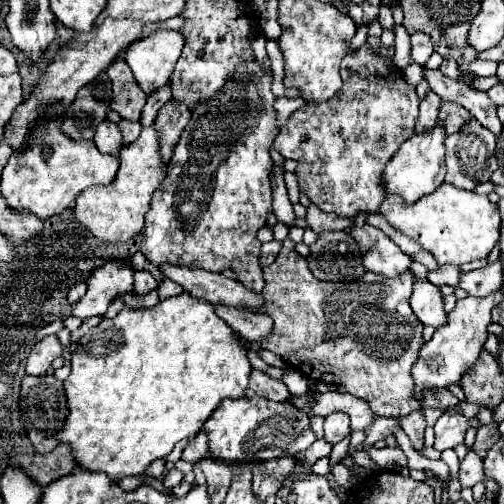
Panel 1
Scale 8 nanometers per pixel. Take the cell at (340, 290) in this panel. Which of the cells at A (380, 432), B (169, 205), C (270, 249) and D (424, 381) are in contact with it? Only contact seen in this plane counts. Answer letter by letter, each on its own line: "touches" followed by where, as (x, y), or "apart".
A: touches (388, 416)
B: touches (262, 279)
C: touches (273, 261)
D: touches (413, 380)

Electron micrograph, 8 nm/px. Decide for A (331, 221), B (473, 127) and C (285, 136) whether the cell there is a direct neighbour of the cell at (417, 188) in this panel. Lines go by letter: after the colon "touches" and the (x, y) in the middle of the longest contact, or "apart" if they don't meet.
A: apart
B: touches (444, 158)
C: touches (389, 161)

